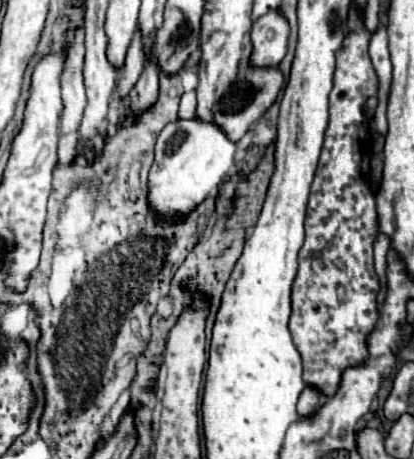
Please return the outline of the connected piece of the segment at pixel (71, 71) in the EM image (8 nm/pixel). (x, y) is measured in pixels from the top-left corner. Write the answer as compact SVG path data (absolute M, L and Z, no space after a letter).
M77 29L73 31L73 35L69 35L69 47L67 47L67 67L63 73L63 115L61 115L61 125L59 125L59 133L67 135L77 131L81 117L83 117L83 109L85 109L85 87L83 87L83 37L85 31Z

